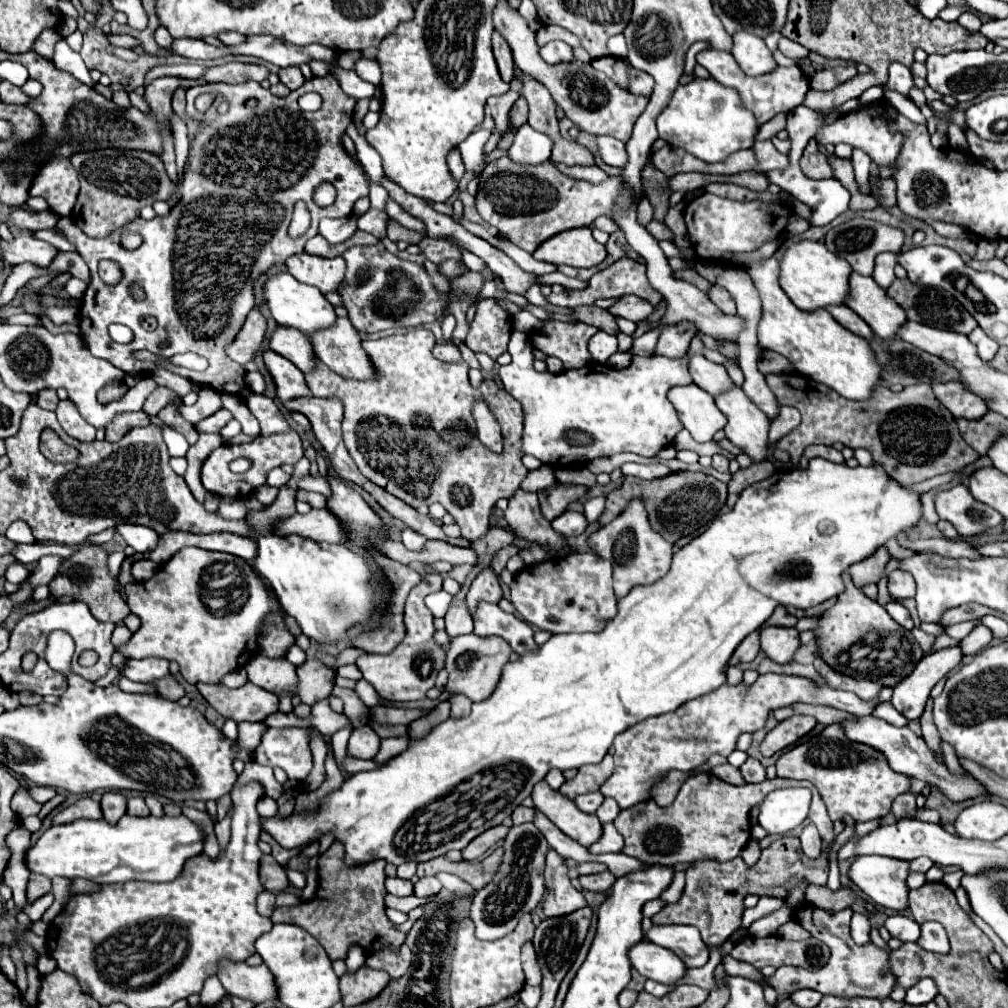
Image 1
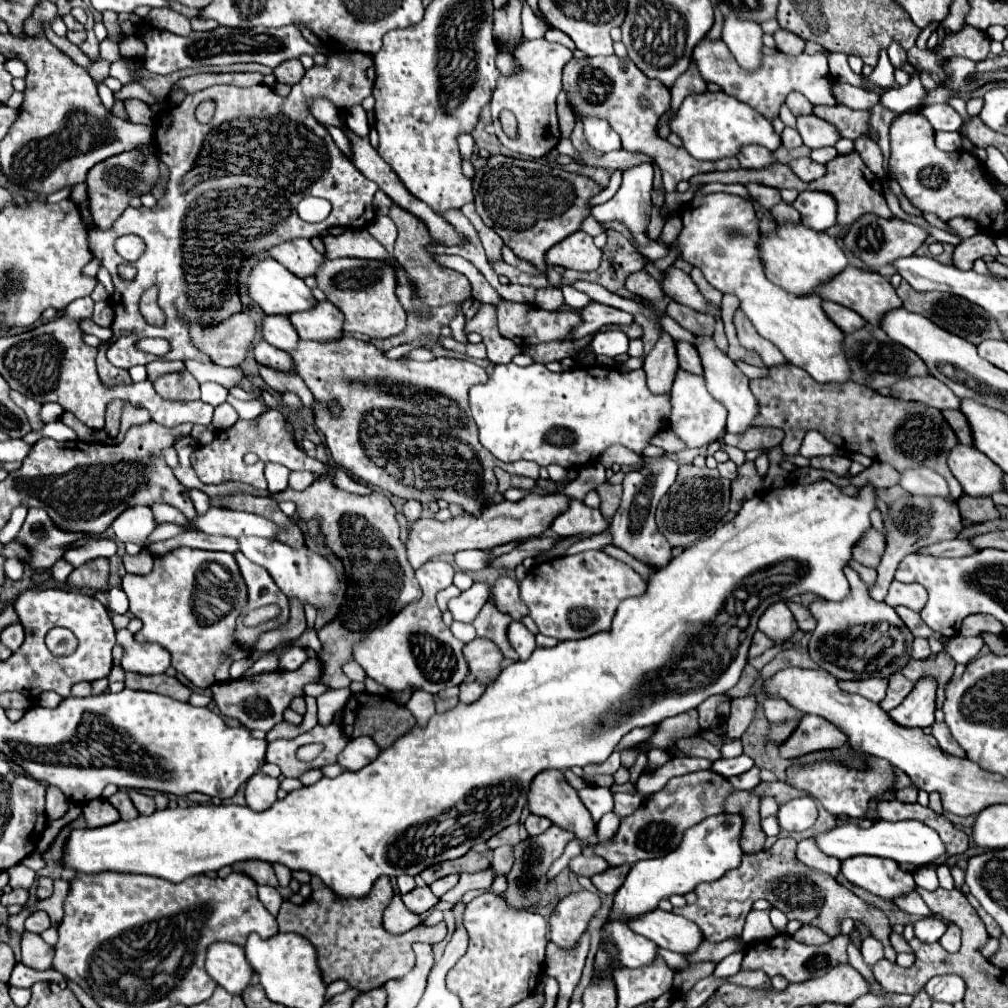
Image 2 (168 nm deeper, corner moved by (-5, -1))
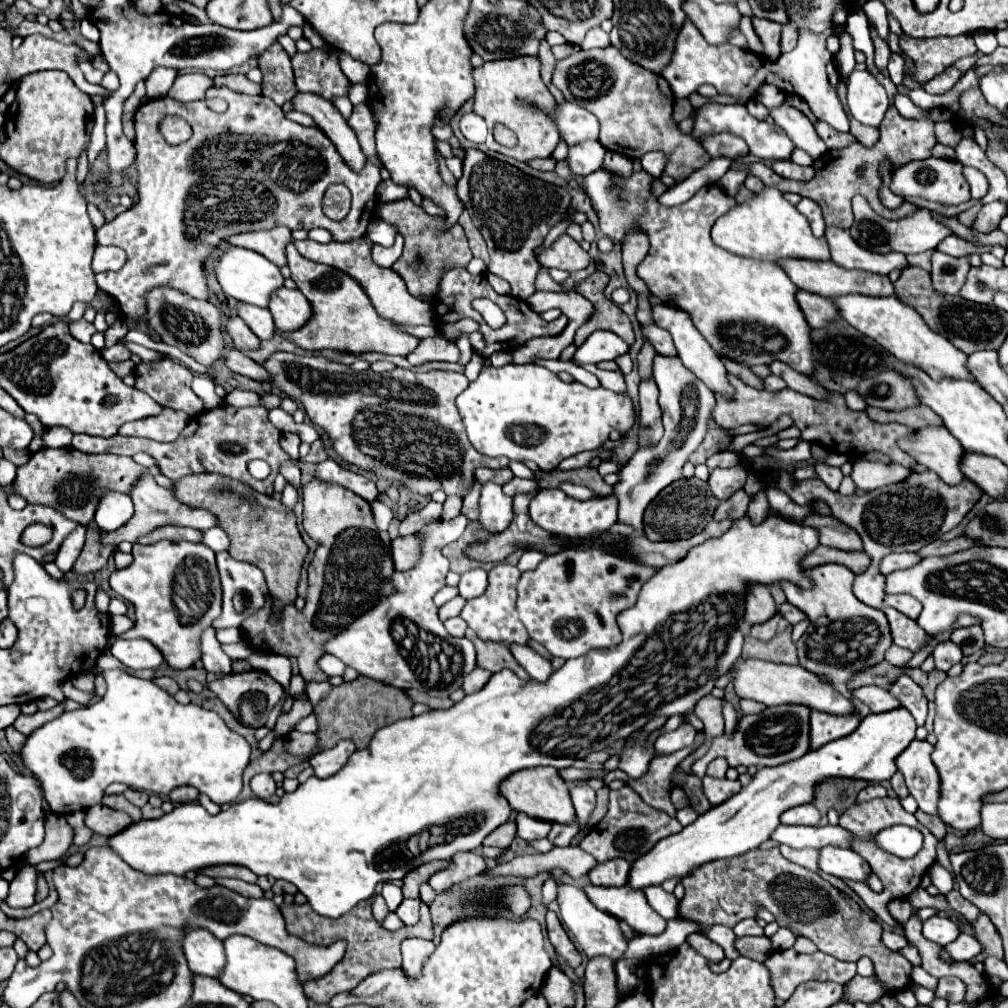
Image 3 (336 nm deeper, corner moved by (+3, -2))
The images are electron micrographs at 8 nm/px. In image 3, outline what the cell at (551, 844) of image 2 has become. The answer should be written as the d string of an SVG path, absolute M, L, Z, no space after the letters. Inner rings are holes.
M573 820L571 824L553 824L553 830L549 832L549 840L555 846L569 846L573 836L577 836L579 832L579 820Z

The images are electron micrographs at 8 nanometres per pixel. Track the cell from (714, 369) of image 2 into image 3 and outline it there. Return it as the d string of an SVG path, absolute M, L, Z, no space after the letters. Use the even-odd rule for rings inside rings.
M657 304L651 308L653 312L653 320L657 326L665 328L671 336L673 336L673 342L675 342L675 348L677 348L677 356L681 358L681 362L713 392L725 392L725 394L731 394L733 388L731 384L727 382L727 370L723 366L723 362L719 360L719 356L713 352L713 348L707 344L707 340L703 340L703 336L697 332L697 328L693 326L691 318L687 312L683 312L681 308L675 308L675 306L669 306L669 304Z

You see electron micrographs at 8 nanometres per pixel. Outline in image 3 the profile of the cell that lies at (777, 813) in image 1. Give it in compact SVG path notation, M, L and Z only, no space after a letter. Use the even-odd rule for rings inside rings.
M813 804L795 806L795 808L781 814L783 824L809 824L809 826L815 826L819 822L819 818L821 818L821 814Z

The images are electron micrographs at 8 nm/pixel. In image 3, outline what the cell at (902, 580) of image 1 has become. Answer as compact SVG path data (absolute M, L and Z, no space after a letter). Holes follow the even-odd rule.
M893 594L893 596L885 596L885 606L891 606L891 608L903 612L903 614L909 616L911 620L917 620L917 618L919 618L919 612L921 612L919 600L915 600L915 598L909 596L909 594Z

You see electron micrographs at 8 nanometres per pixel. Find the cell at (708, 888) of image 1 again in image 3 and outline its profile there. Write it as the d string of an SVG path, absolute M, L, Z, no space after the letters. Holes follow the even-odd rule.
M757 848L751 852L745 852L743 856L737 856L735 860L715 860L711 864L703 864L703 868L695 868L691 876L685 876L681 880L685 886L685 898L679 902L679 916L697 922L701 928L711 926L711 924L725 924L733 928L739 920L743 918L753 918L757 912L757 906L763 904L767 908L779 926L789 928L795 936L805 936L817 944L817 948L825 954L831 954L839 960L849 960L855 962L861 956L869 956L875 964L875 976L881 980L881 984L889 992L901 992L911 984L911 962L905 960L901 954L891 952L883 942L881 942L881 924L875 922L871 916L867 916L857 902L853 902L849 896L833 888L829 882L825 882L819 874L801 868L787 858L781 856L779 848Z

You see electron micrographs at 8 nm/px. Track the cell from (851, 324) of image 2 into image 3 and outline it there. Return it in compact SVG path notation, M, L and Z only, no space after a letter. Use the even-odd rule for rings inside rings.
M797 290L795 300L811 328L823 328L823 324L829 324L837 318L837 308L829 298L811 294L807 290Z

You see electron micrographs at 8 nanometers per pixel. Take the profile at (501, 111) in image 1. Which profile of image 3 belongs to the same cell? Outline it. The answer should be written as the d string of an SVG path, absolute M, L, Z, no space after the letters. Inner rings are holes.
M521 56L515 60L493 60L485 62L483 66L473 70L473 80L475 80L475 96L473 96L473 112L483 116L489 126L489 136L487 136L487 148L493 152L501 152L505 156L511 156L515 160L527 162L533 158L549 158L553 150L559 144L559 134L555 124L549 120L549 112L555 104L551 92L543 84L539 76L541 62L539 58L529 58ZM495 124L503 124L511 128L517 134L517 146L515 148L505 148L495 142L493 138L493 128Z

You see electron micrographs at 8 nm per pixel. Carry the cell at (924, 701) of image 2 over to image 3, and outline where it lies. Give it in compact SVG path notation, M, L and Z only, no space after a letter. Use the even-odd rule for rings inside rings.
M907 708L869 714L861 720L859 728L845 738L811 750L799 760L791 760L783 766L757 768L757 774L751 778L751 782L743 786L733 798L701 814L679 834L659 840L651 852L635 860L629 886L643 890L645 886L663 884L673 876L685 878L695 868L711 860L733 858L745 854L747 850L759 848L779 826L779 816L789 808L813 802L815 786L829 778L851 778L867 782L889 780L897 770L895 758L911 744L911 740L915 740L915 728L917 724Z

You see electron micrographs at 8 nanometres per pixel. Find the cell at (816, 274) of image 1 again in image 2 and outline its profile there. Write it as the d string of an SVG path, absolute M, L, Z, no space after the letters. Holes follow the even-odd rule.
M801 223L777 225L777 231L771 233L769 237L761 235L761 257L765 261L767 279L793 295L815 293L819 285L827 283L827 279L833 279L849 265L849 259L843 253L843 249L837 245L835 237L807 229Z

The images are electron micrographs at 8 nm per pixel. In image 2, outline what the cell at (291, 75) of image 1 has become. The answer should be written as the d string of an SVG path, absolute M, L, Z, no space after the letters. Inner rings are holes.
M291 59L291 61L285 61L281 63L279 67L275 67L275 77L277 77L277 83L285 83L285 85L297 85L305 75L305 69L301 65L301 61L297 59Z

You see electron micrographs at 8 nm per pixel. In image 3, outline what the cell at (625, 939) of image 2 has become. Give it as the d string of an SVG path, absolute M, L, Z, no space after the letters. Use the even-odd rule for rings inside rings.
M557 884L557 904L559 904L559 916L565 928L575 938L581 952L585 952L589 958L593 956L609 956L613 960L619 960L627 948L627 938L623 936L619 928L619 920L607 912L597 910L591 900L585 896L581 888L569 886L569 884Z

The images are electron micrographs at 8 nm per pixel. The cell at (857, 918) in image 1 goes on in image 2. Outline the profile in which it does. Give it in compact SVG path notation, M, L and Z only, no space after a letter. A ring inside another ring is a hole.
M869 935L869 937L863 939L861 955L863 955L865 963L867 963L869 967L873 967L873 965L883 957L883 947L881 947L881 943L877 943L877 939L875 939L873 935Z

